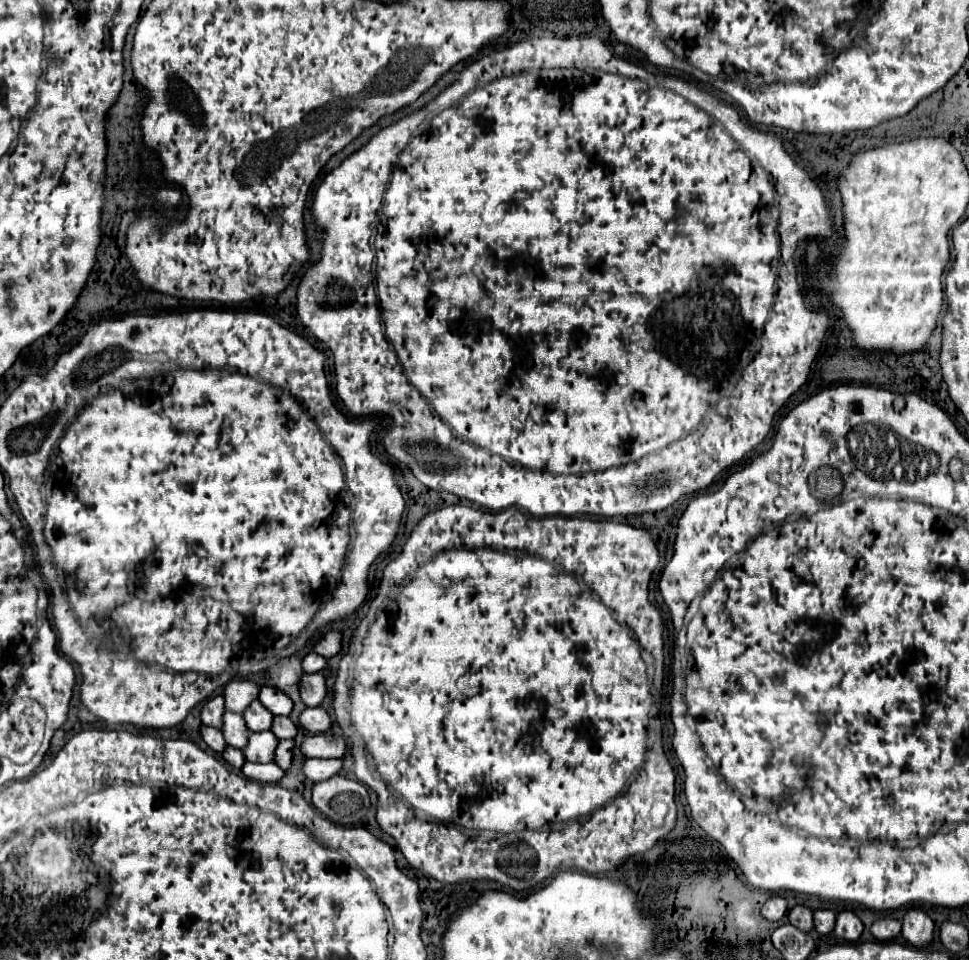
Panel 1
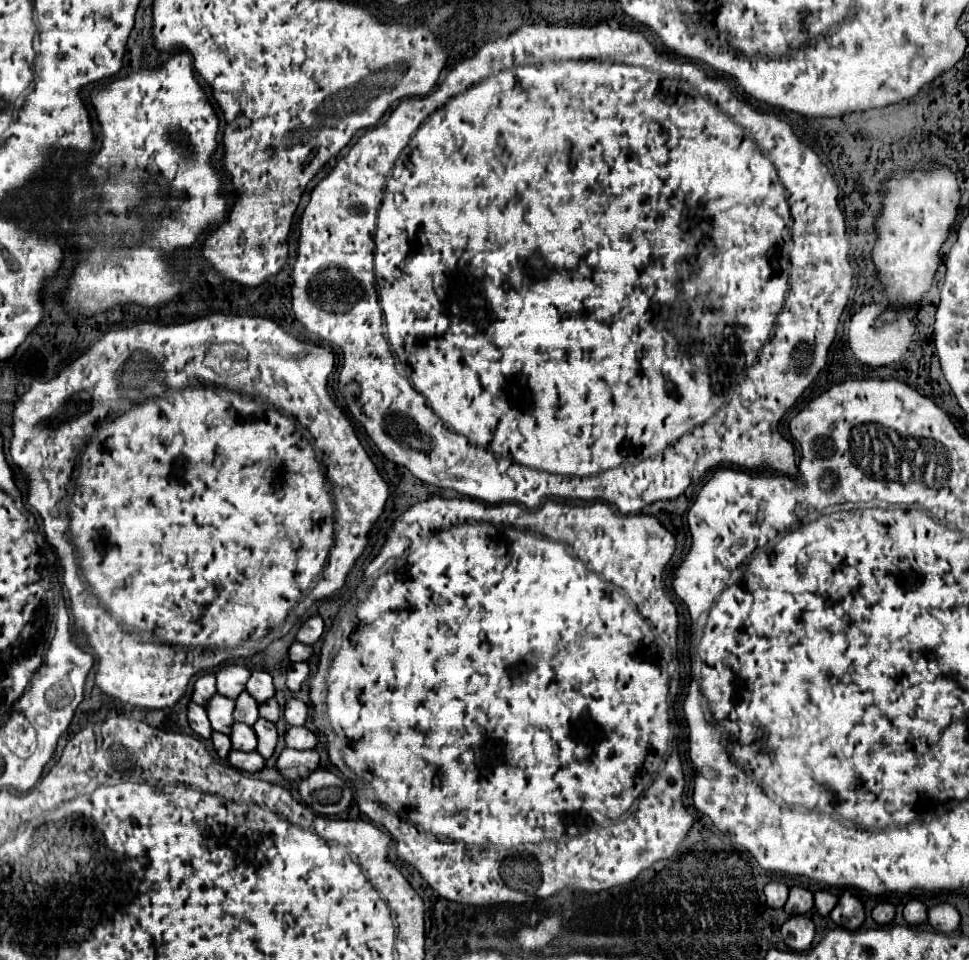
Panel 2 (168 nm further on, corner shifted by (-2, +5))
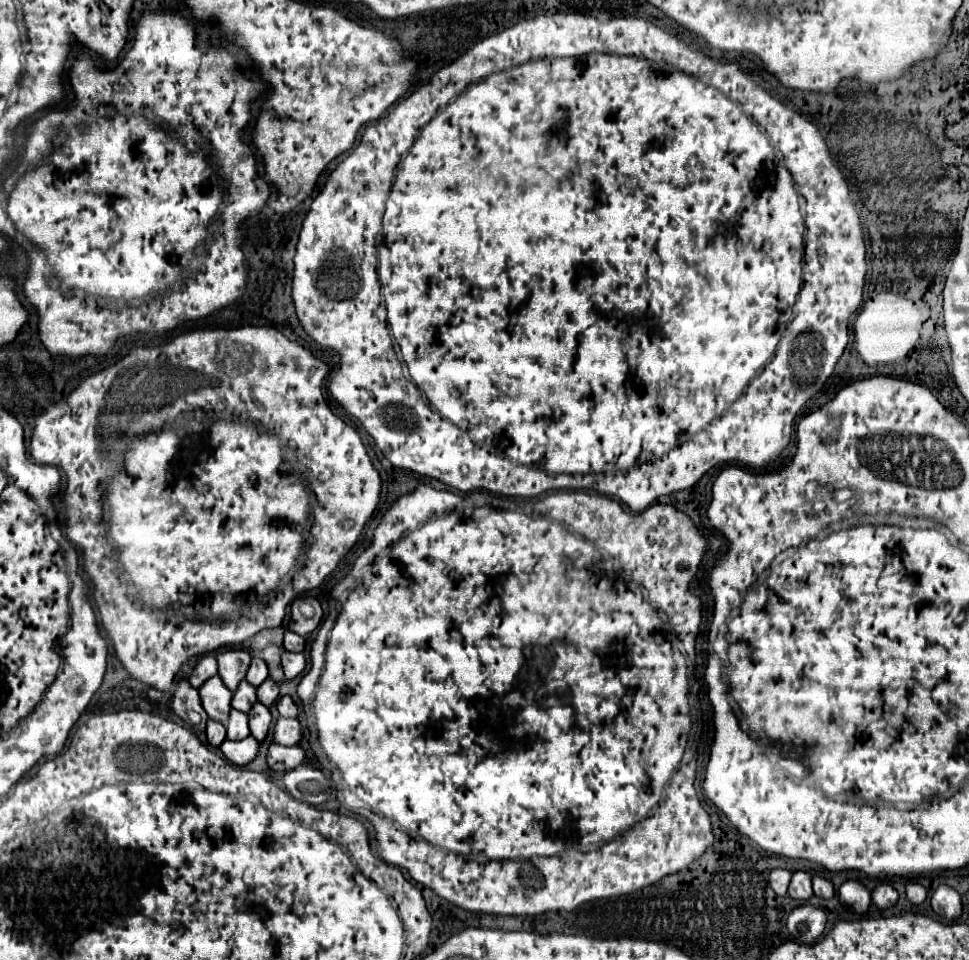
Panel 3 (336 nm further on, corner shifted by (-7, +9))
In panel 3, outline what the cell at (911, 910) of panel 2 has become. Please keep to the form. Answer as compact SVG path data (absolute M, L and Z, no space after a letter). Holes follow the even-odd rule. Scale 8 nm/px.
M910 884L906 888L906 896L912 904L922 904L926 900L926 890L920 884Z

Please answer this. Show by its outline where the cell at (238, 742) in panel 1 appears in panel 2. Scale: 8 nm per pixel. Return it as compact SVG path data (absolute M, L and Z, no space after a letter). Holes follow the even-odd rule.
M215 694L205 710L207 710L207 716L209 716L209 722L211 722L211 728L215 732L223 732L223 734L229 734L231 730L231 724L233 724L233 718L231 718L231 712L235 708L235 702L231 698L225 698L221 694Z

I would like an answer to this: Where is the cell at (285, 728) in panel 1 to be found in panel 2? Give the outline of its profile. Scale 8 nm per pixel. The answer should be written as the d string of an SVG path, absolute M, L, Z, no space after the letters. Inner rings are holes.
M269 698L267 702L259 704L259 716L263 716L265 720L271 720L271 722L277 722L277 718L281 716L281 710L279 710L279 704L275 698Z

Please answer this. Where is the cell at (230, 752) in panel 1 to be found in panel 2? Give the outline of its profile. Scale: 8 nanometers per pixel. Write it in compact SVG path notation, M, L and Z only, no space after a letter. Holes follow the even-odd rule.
M213 732L211 740L213 740L213 748L215 748L215 752L219 754L219 758L227 758L227 752L231 750L229 736L225 736L225 734L221 734L221 732Z

